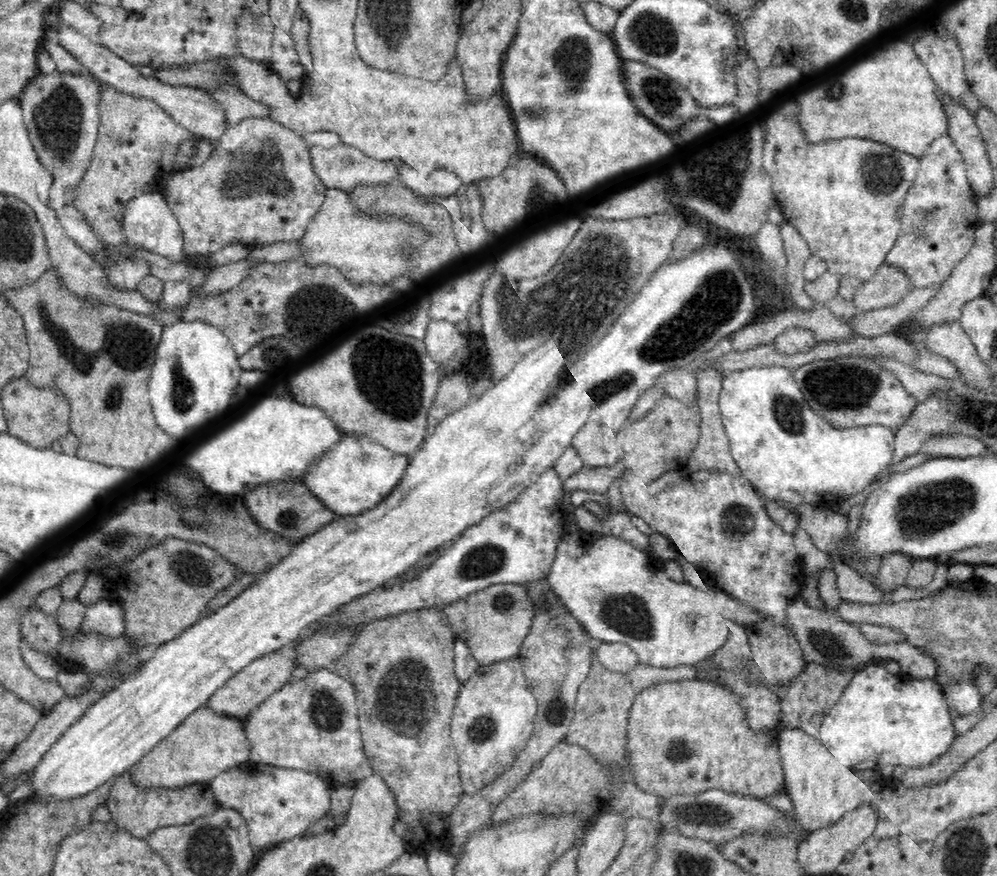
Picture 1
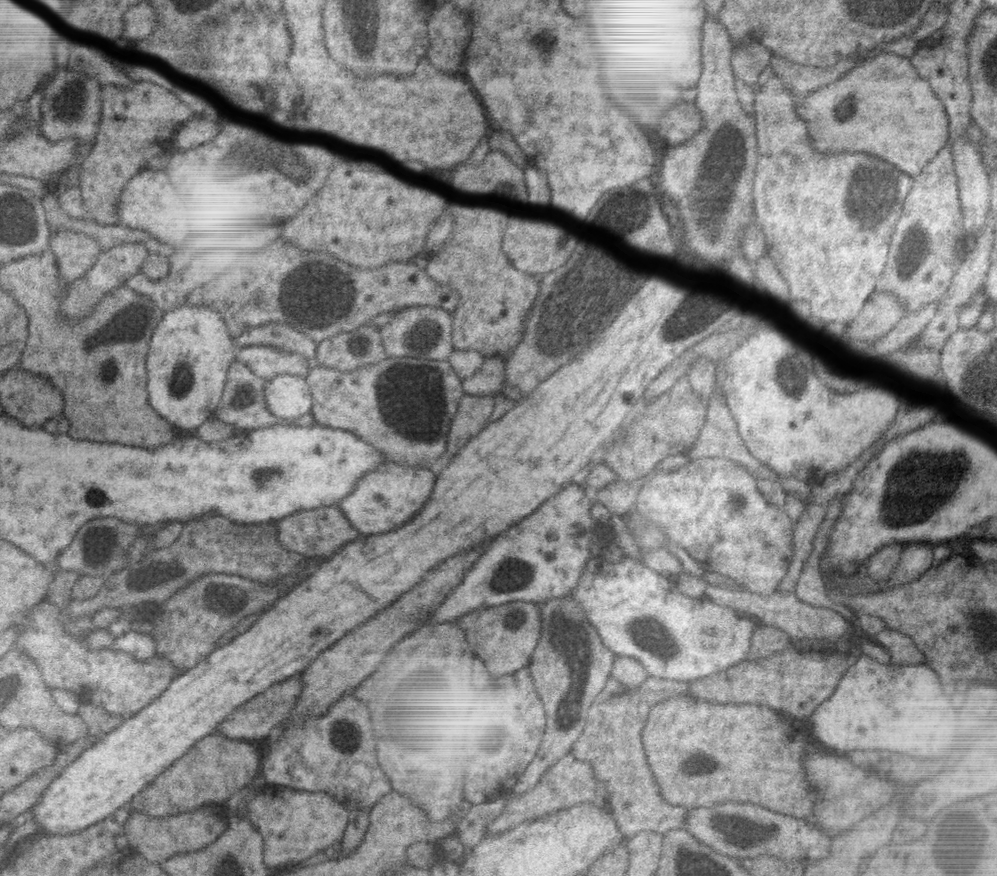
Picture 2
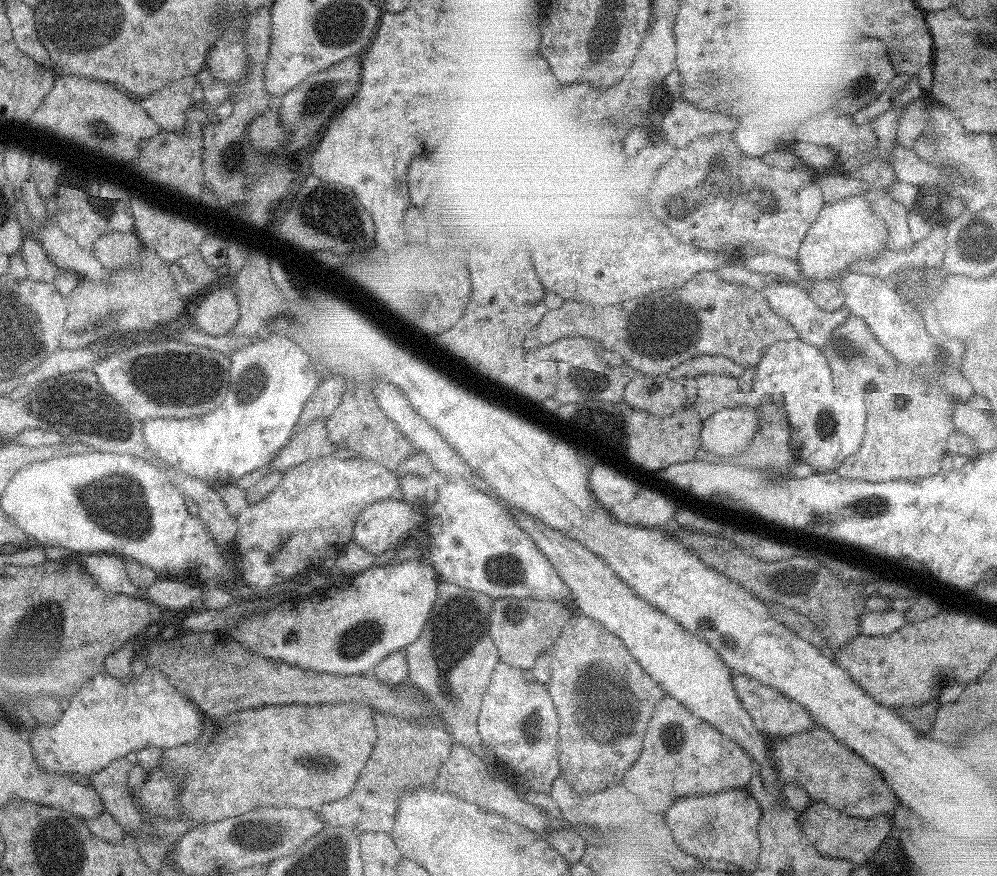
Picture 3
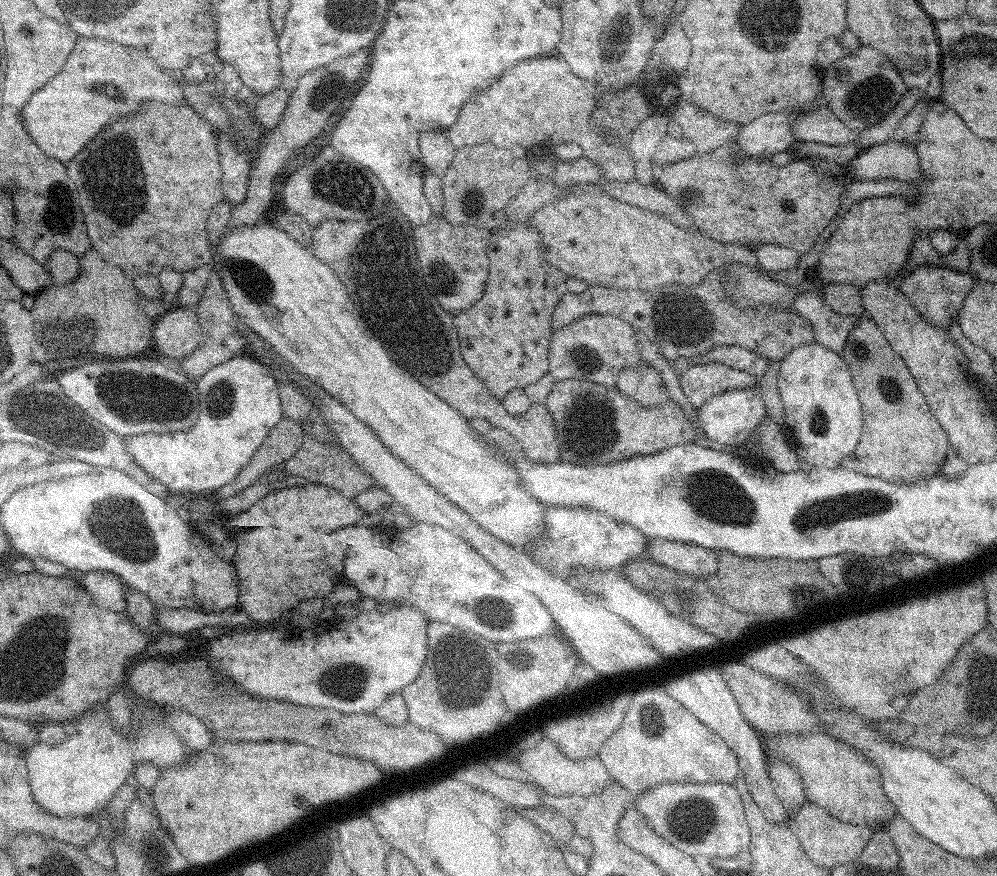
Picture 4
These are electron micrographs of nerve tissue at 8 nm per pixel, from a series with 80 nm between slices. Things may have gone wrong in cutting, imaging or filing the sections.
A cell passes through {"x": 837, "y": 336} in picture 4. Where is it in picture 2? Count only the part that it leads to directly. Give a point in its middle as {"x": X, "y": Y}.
{"x": 167, "y": 293}

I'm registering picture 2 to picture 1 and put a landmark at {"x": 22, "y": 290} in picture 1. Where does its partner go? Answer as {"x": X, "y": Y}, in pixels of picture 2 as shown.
{"x": 29, "y": 271}

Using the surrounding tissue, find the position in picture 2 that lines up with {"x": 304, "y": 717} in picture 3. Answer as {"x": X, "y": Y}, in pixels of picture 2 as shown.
{"x": 715, "y": 721}

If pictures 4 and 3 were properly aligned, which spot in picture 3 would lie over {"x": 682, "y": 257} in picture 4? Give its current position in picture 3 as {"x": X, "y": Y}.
{"x": 666, "y": 268}

